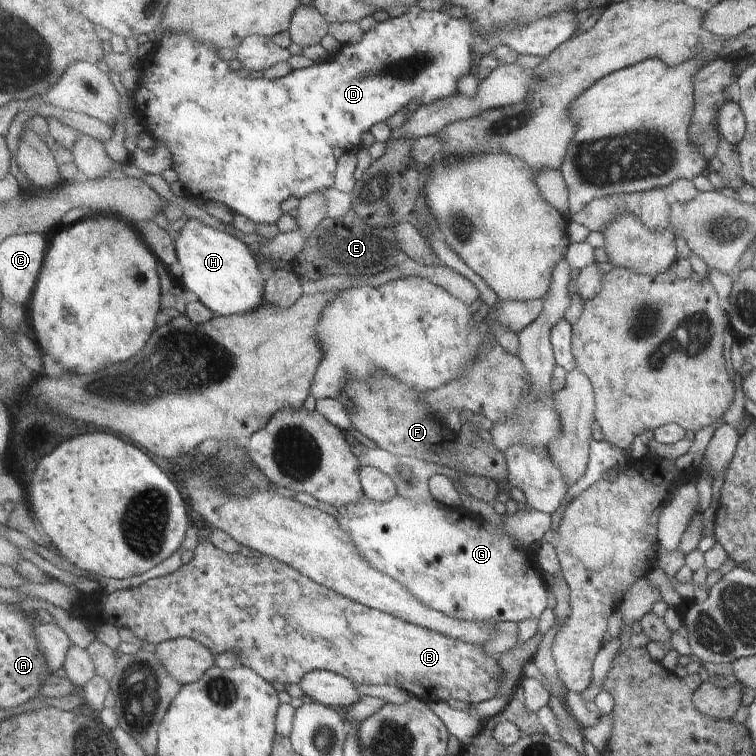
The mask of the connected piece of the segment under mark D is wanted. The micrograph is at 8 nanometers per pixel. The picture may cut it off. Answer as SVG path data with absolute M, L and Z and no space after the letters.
M415 5L410 7L405 14L395 17L381 23L377 23L373 30L364 34L364 37L355 45L342 45L340 50L331 55L325 62L317 63L306 69L295 69L287 76L273 80L265 76L260 78L248 78L239 76L236 71L229 69L229 61L221 60L217 54L217 48L211 45L197 42L189 35L181 33L180 35L163 35L160 39L157 50L154 55L149 55L151 66L145 66L142 74L142 86L139 87L131 96L135 100L135 107L141 110L143 122L148 126L155 140L165 141L169 150L171 150L174 160L174 170L178 175L178 180L183 184L185 193L189 196L195 194L196 197L204 202L213 202L225 204L231 208L235 214L246 216L253 222L261 224L277 224L281 218L281 202L291 198L303 200L315 193L323 193L325 189L335 186L335 171L338 169L338 159L335 158L335 148L342 148L343 151L354 151L361 149L363 132L371 132L373 125L384 123L403 110L413 98L419 98L420 105L431 104L436 100L449 98L458 92L458 84L461 77L473 72L475 66L483 55L494 54L495 48L501 45L507 45L516 50L518 54L532 54L533 56L548 56L558 49L564 42L567 42L577 28L575 15L577 11L563 11L561 14L553 15L544 19L538 19L534 23L516 23L509 27L502 27L499 31L481 31L479 24L473 19L466 16L453 18L447 12L425 11L423 8Z

